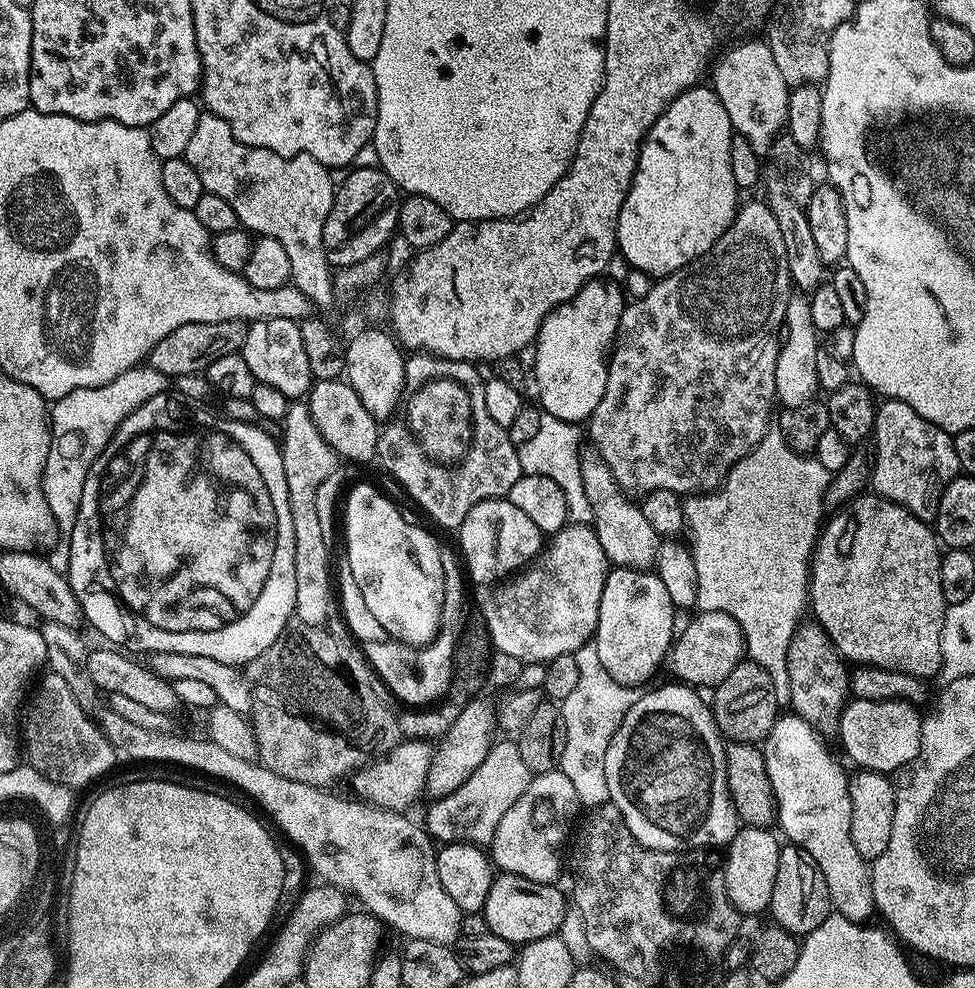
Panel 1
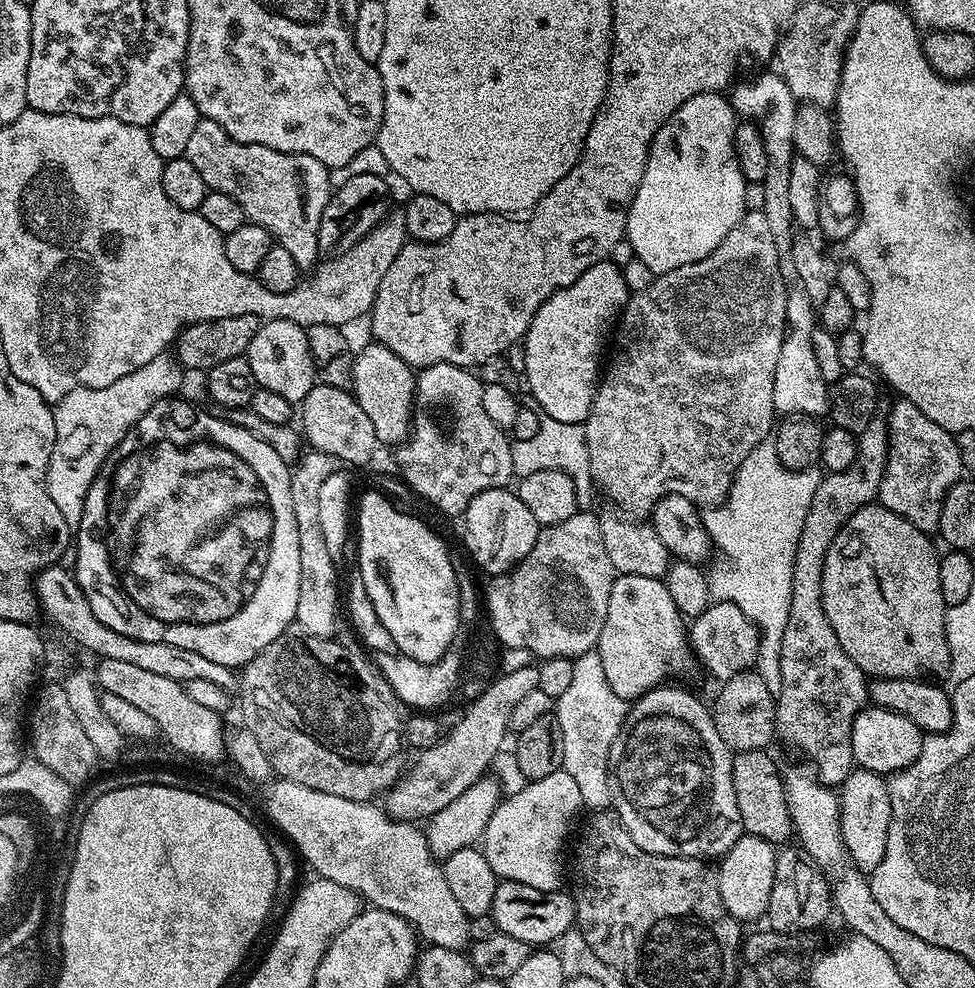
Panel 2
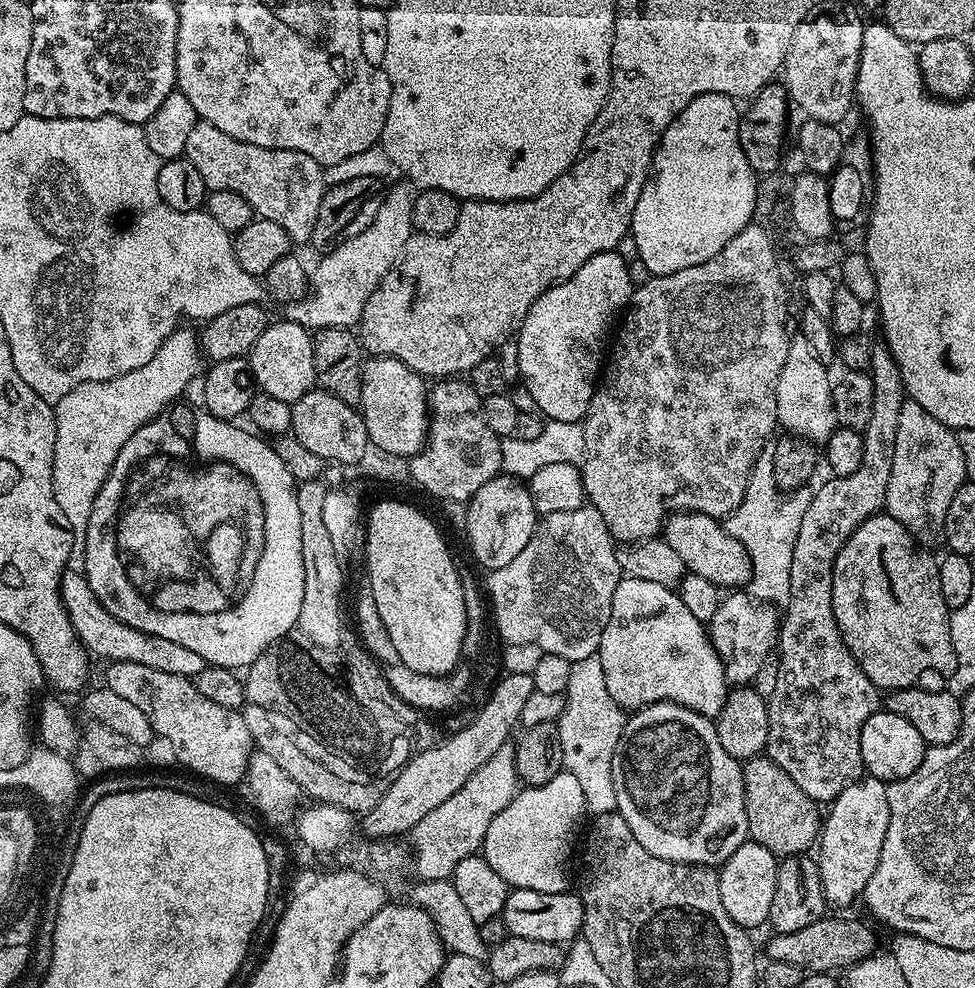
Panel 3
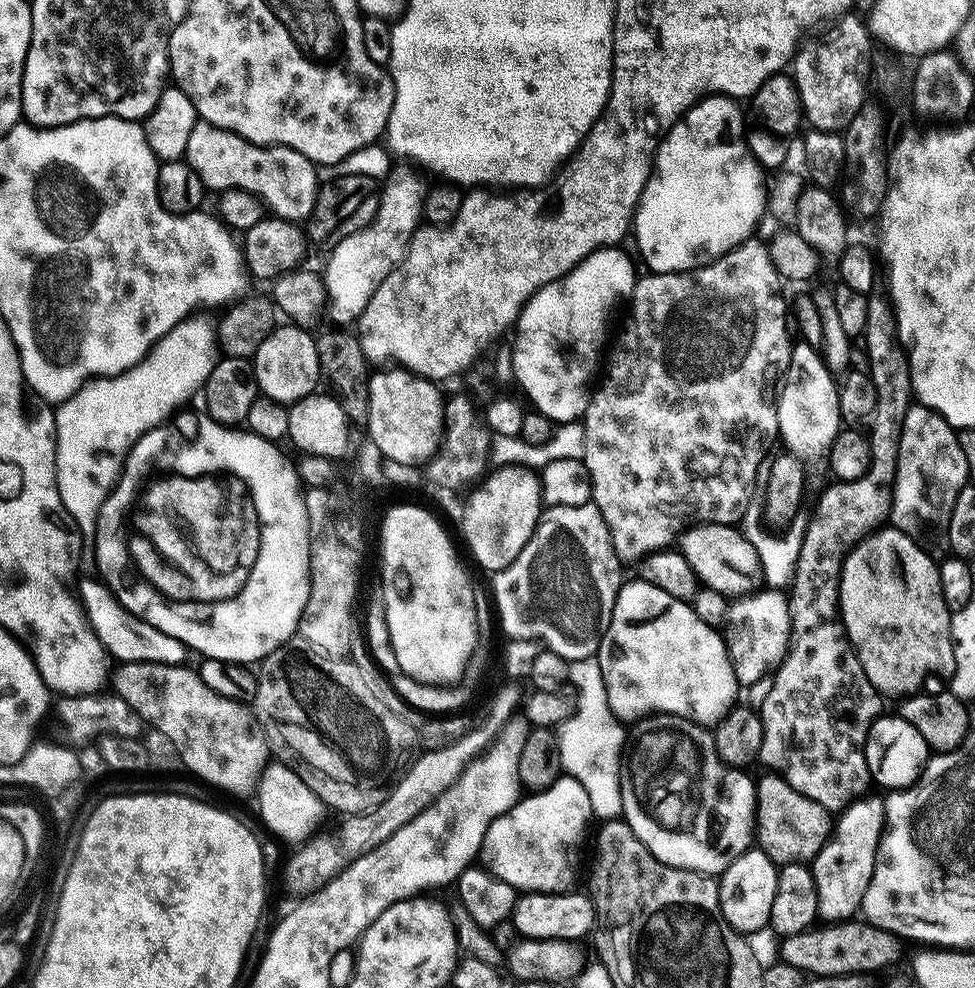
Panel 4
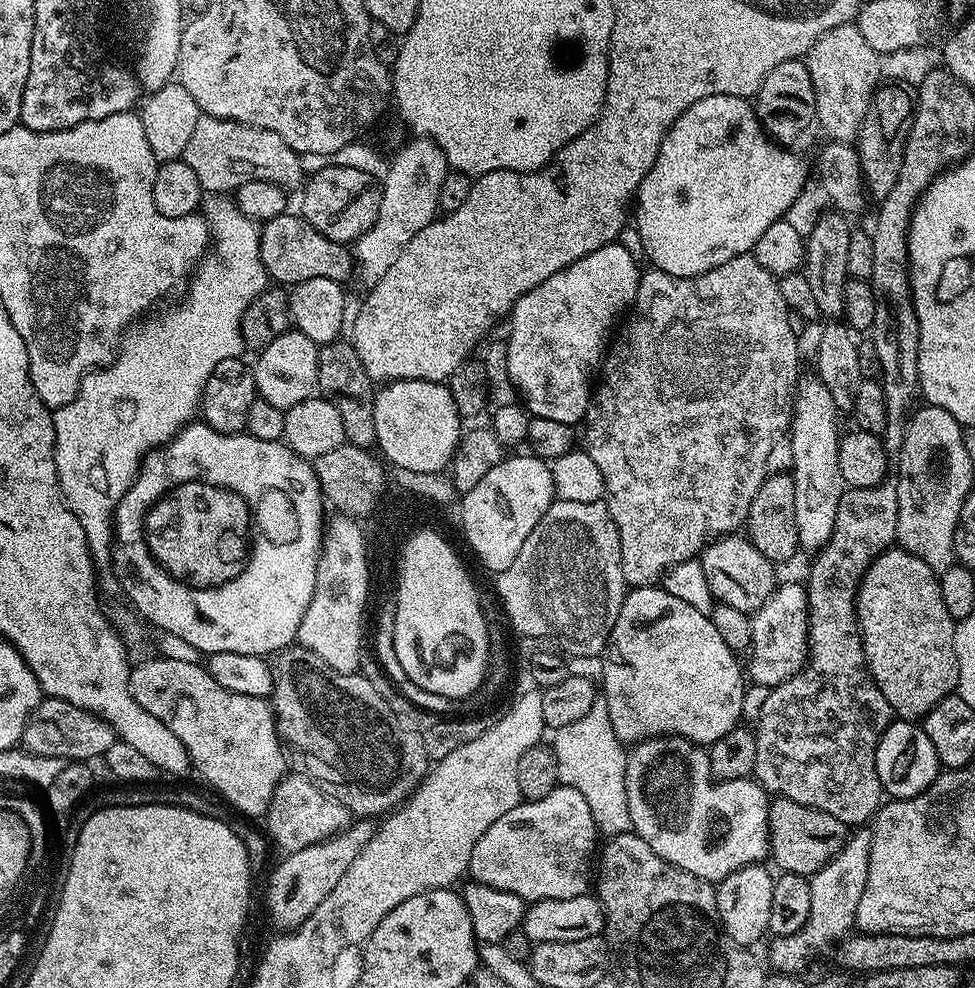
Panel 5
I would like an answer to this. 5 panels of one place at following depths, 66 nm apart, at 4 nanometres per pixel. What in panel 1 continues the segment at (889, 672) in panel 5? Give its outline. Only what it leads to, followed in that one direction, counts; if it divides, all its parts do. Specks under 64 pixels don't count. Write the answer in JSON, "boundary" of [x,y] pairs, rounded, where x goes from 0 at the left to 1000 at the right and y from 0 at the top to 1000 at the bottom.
{"boundary":[[[883,500],[858,518],[850,530],[844,531],[831,568],[829,605],[836,631],[875,673],[959,685],[966,674],[964,643],[970,618],[964,588],[966,552],[959,537],[933,516],[897,500]]]}

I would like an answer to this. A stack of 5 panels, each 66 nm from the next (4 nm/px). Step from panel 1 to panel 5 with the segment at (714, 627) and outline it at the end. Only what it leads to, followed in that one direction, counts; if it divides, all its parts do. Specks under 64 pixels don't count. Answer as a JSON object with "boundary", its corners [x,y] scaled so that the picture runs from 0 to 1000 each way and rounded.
{"boundary":[[[808,587],[797,590],[789,607],[770,620],[769,623],[769,648],[765,657],[765,680],[771,692],[781,692],[789,698],[797,692],[806,690],[814,682],[818,682],[822,676],[829,670],[829,597],[824,590],[815,591]]]}

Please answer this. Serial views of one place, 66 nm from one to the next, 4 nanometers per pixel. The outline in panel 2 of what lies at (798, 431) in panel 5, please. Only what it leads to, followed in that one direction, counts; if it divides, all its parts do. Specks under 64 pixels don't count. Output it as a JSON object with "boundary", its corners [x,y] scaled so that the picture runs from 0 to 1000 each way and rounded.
{"boundary":[[[792,71],[773,78],[772,81],[763,81],[757,85],[749,93],[751,110],[756,118],[764,122],[777,123],[779,139],[786,152],[788,167],[786,180],[782,183],[782,191],[784,190],[782,214],[786,225],[790,225],[790,233],[796,242],[800,272],[806,289],[806,335],[802,354],[798,354],[798,370],[794,374],[794,411],[800,419],[841,423],[849,416],[851,390],[843,383],[843,378],[839,376],[839,366],[835,363],[833,338],[839,331],[839,312],[827,299],[827,293],[823,290],[823,281],[818,281],[818,273],[814,273],[812,260],[814,224],[810,213],[810,168],[816,153],[814,115],[818,102],[810,87],[806,87],[804,80]]]}

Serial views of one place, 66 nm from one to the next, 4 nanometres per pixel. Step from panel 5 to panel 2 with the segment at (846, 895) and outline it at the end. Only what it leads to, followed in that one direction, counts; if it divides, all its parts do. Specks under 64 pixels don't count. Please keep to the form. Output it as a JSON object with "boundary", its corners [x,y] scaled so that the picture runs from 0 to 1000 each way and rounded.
{"boundary":[[[879,776],[866,788],[865,794],[861,795],[859,805],[864,852],[883,883],[893,885],[905,872],[905,864],[909,864],[909,848],[915,827],[910,788],[902,781]]]}

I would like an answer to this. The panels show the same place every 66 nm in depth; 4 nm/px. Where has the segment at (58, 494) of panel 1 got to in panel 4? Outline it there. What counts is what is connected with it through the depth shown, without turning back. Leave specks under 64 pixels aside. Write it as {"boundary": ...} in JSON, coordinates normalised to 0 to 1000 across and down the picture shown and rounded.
{"boundary":[[[194,322],[178,329],[136,372],[130,372],[119,381],[104,381],[91,385],[71,405],[65,405],[56,414],[57,491],[62,497],[64,512],[68,512],[72,524],[78,530],[83,548],[97,548],[103,517],[127,477],[127,465],[137,447],[142,447],[146,439],[158,435],[169,425],[176,424],[192,410],[189,408],[200,397],[202,400],[208,394],[211,383],[215,383],[215,374],[224,363],[224,336],[223,333],[222,336],[217,333],[215,325],[201,323]]]}

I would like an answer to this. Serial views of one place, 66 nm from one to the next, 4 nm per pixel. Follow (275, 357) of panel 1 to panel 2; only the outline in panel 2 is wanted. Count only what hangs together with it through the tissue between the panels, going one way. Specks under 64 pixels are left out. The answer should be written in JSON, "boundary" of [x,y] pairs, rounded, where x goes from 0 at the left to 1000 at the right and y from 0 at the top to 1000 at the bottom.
{"boundary":[[[292,324],[270,325],[265,338],[261,338],[261,346],[256,346],[252,359],[256,374],[261,374],[264,390],[273,395],[281,395],[281,399],[293,403],[302,411],[307,410],[326,387],[316,349],[316,338],[309,328]]]}

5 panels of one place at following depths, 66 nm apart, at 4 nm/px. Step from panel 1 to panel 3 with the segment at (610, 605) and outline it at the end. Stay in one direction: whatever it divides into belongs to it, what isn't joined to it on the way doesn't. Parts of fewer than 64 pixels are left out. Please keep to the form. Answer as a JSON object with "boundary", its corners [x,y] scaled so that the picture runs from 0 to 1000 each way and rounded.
{"boundary":[[[637,586],[630,597],[626,626],[622,630],[622,638],[617,638],[613,663],[617,670],[617,682],[622,686],[622,698],[638,719],[651,719],[664,713],[684,711],[733,727],[747,706],[749,693],[738,663],[732,658],[723,633],[706,621],[696,601],[683,593],[675,593],[675,589]]]}

